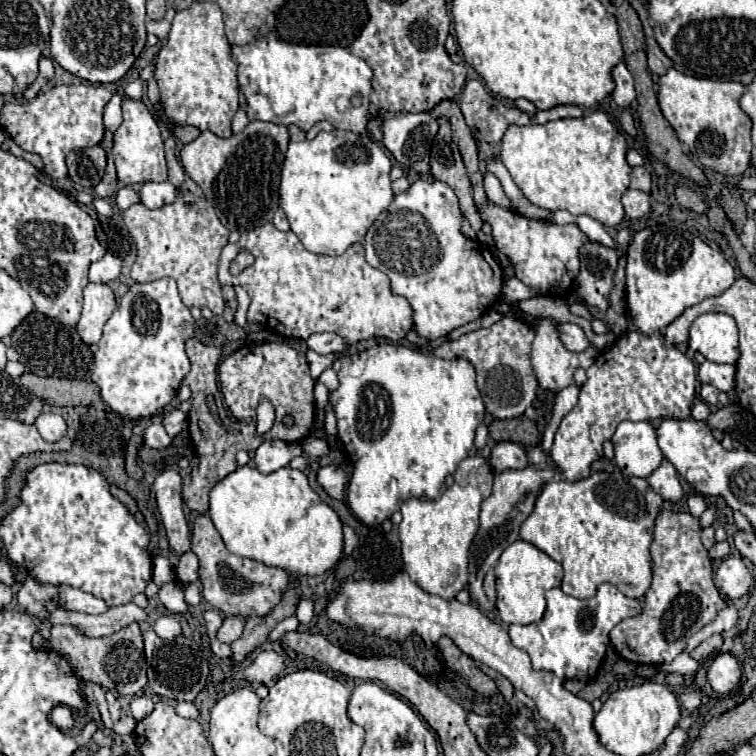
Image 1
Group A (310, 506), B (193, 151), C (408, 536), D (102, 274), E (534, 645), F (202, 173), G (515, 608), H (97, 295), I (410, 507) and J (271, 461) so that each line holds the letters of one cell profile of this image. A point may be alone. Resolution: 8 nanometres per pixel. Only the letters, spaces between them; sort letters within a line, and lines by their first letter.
A
B F
C I
D
E
G
H
J

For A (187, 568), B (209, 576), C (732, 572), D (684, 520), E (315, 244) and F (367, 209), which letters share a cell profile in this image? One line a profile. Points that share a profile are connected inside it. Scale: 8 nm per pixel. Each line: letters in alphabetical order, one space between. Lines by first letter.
A
B
C
D
E F

